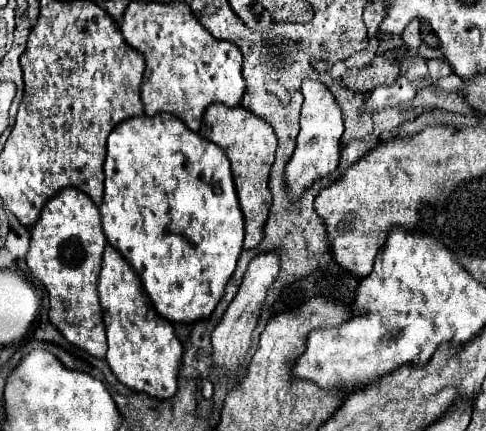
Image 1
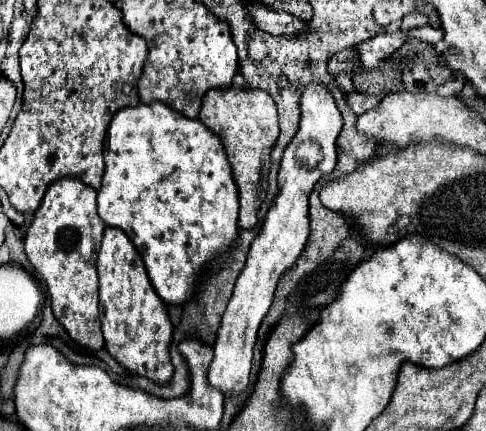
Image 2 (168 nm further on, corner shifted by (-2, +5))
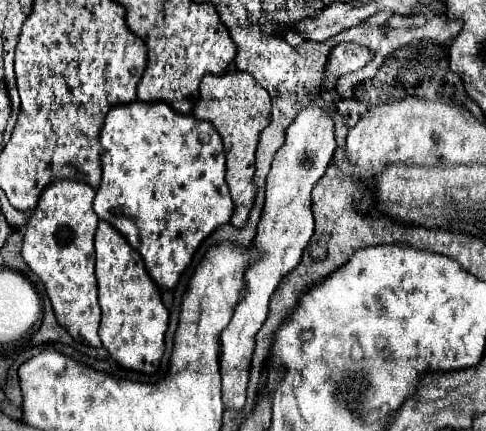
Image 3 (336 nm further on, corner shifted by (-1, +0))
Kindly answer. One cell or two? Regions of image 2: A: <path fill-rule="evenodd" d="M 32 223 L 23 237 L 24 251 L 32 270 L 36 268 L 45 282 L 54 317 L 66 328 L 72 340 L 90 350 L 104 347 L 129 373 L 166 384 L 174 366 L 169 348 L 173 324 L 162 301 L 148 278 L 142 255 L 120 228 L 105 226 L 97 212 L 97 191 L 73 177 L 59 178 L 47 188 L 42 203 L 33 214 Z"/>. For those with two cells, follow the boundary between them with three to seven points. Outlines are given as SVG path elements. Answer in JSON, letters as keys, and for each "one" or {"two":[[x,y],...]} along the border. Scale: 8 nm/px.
{"A":{"two":[[106,226],[103,230],[95,263],[98,276],[99,322],[105,346]]}}

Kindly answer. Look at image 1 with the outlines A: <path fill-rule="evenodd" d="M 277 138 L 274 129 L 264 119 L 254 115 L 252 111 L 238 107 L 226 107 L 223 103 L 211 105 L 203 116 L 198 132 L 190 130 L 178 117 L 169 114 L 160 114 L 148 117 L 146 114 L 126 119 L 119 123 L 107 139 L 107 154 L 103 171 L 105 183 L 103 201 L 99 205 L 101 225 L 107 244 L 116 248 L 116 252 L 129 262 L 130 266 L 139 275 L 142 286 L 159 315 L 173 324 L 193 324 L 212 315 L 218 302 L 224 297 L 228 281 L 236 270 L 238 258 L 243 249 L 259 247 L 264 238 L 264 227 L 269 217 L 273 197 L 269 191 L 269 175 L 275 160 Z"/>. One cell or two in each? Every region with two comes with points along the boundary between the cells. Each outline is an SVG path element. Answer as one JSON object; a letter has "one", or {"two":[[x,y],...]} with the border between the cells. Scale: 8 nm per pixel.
{"A":{"two":[[197,133],[215,143],[229,161],[235,193],[244,222],[243,248]]}}

